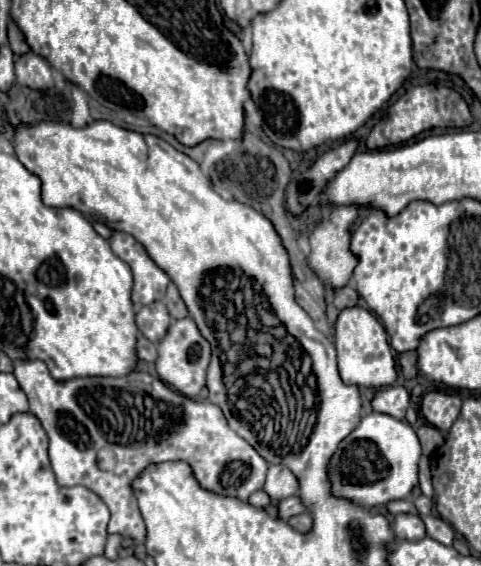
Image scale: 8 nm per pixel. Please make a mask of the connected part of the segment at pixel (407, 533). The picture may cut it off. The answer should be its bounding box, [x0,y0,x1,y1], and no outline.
[394,514,426,540]

